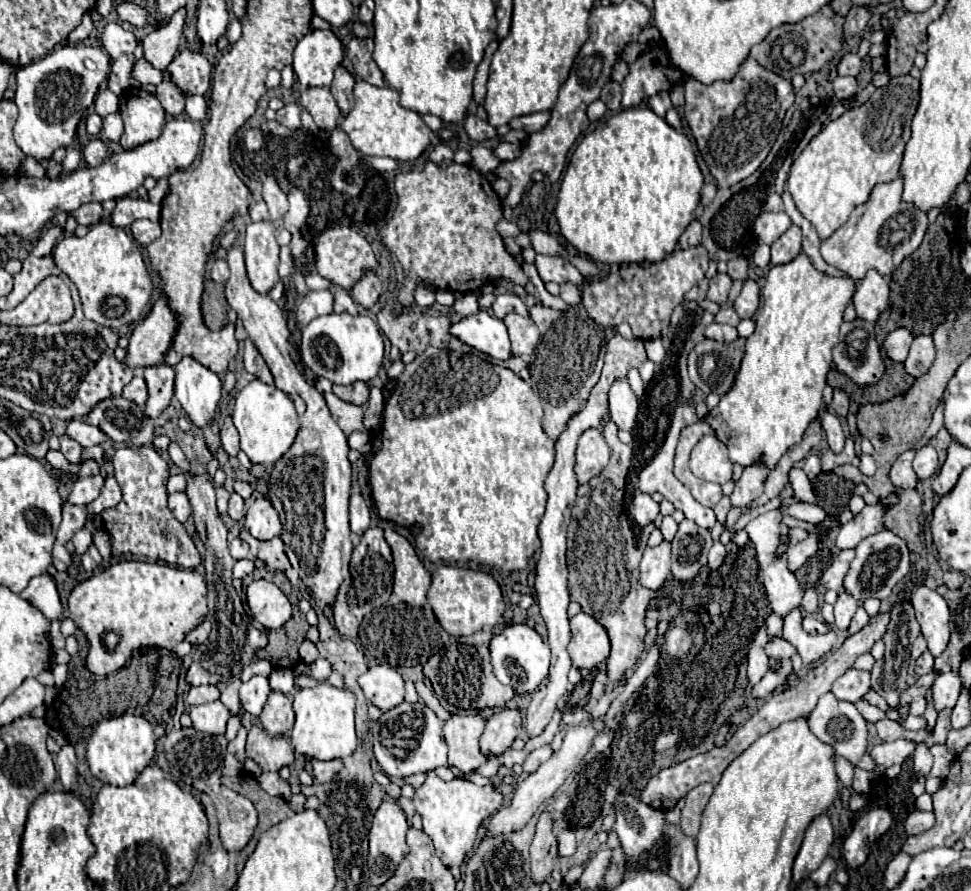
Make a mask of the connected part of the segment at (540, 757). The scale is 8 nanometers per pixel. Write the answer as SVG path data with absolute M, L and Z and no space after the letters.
M548 745L534 749L534 751L524 759L524 763L522 763L524 773L534 773L534 771L536 771L536 769L538 769L550 755L552 755L552 749L550 749Z

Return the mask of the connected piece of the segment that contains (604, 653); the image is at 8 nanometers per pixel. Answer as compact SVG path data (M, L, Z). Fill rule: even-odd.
M578 613L570 619L572 641L568 645L568 653L572 659L572 667L576 669L594 669L600 665L610 653L608 633L602 629L594 617L586 613Z

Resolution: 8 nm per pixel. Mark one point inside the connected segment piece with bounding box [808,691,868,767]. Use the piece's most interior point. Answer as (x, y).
(839, 723)

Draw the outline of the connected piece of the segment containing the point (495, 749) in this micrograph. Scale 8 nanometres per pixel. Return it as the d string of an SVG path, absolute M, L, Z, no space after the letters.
M502 709L494 713L480 737L480 749L486 755L502 755L522 731L520 709Z

